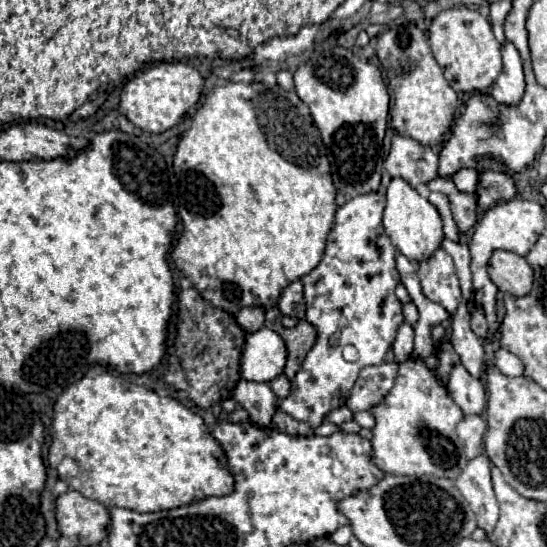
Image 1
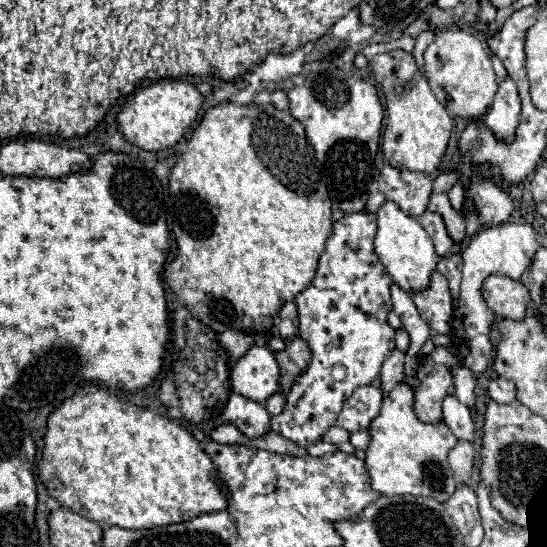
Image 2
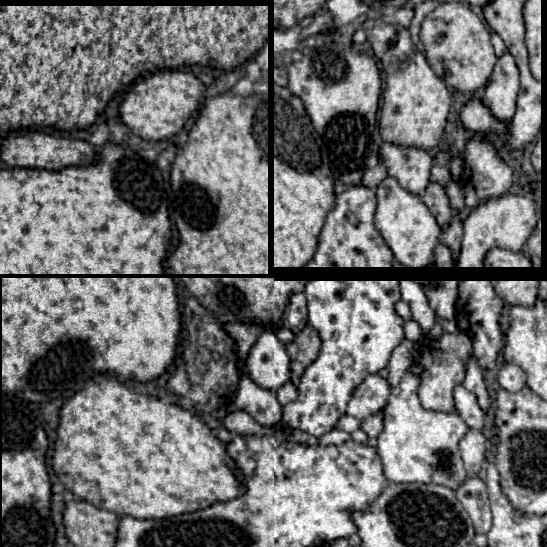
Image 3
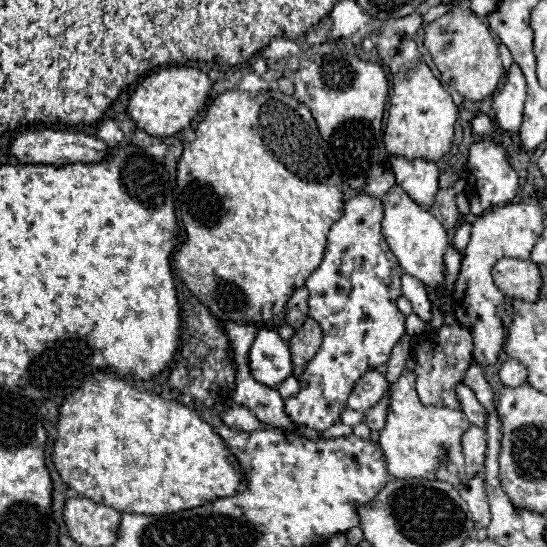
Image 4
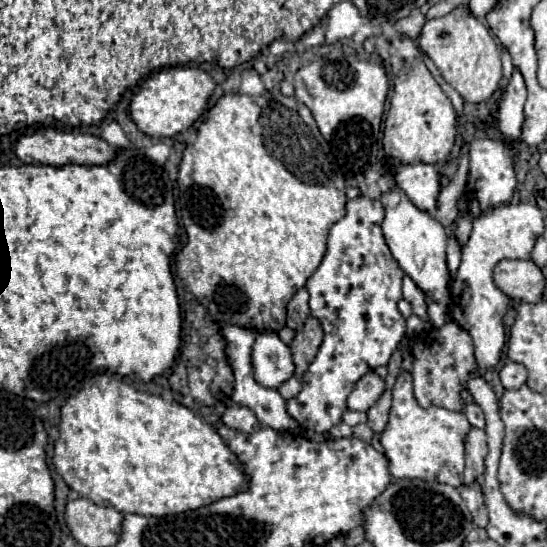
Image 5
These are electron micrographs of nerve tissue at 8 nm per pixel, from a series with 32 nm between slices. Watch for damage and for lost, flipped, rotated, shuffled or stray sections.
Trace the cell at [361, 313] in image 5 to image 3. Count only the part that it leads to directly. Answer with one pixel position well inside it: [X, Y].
[352, 304]

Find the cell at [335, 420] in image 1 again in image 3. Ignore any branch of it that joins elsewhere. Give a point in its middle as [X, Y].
[349, 424]

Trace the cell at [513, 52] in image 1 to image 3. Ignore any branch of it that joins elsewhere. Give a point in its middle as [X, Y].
[501, 95]

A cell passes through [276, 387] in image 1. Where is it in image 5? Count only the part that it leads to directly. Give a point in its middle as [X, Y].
[290, 388]

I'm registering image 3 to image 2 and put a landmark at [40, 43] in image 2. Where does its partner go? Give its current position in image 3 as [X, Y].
[38, 34]

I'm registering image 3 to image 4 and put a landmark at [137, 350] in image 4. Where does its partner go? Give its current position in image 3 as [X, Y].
[138, 354]

